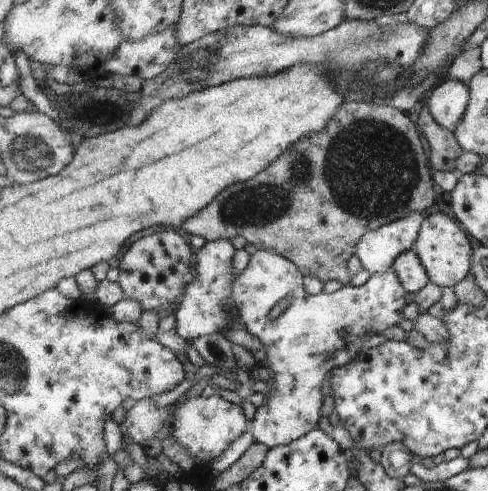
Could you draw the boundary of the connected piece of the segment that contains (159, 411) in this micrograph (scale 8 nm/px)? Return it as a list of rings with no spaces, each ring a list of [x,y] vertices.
[[[147,398],[136,402],[118,428],[122,436],[145,449],[153,440],[160,442],[171,437],[174,426],[177,426],[174,424],[174,410],[167,406],[161,408]]]

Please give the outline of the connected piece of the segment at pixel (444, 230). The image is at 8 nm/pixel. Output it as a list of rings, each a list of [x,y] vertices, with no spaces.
[[[431,214],[423,220],[412,247],[421,267],[425,270],[428,283],[449,288],[469,276],[472,249],[469,238],[465,235],[466,233],[459,228],[455,219],[445,214]]]

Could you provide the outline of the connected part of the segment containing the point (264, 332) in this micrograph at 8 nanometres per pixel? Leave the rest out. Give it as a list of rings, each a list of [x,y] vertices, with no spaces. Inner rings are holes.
[[[268,251],[253,252],[249,263],[239,275],[235,275],[234,284],[231,284],[231,299],[235,302],[235,311],[238,316],[238,325],[247,333],[256,336],[267,354],[265,366],[271,370],[273,376],[267,381],[275,388],[265,393],[266,402],[256,408],[255,415],[249,428],[250,436],[268,449],[287,445],[298,440],[307,432],[315,429],[320,420],[319,412],[324,397],[320,386],[326,373],[333,368],[343,367],[362,349],[361,344],[371,335],[381,332],[389,326],[397,326],[403,319],[400,314],[405,306],[405,292],[399,285],[397,276],[391,266],[383,273],[374,273],[362,286],[343,286],[332,294],[319,293],[315,296],[307,295],[302,289],[302,275],[281,256]],[[289,298],[289,306],[274,320],[267,317],[269,310],[281,299]],[[364,330],[369,330],[365,336]]]

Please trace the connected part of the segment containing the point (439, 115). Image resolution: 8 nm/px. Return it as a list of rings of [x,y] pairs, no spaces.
[[[443,76],[426,93],[424,99],[431,119],[440,128],[453,133],[467,109],[468,86]]]

